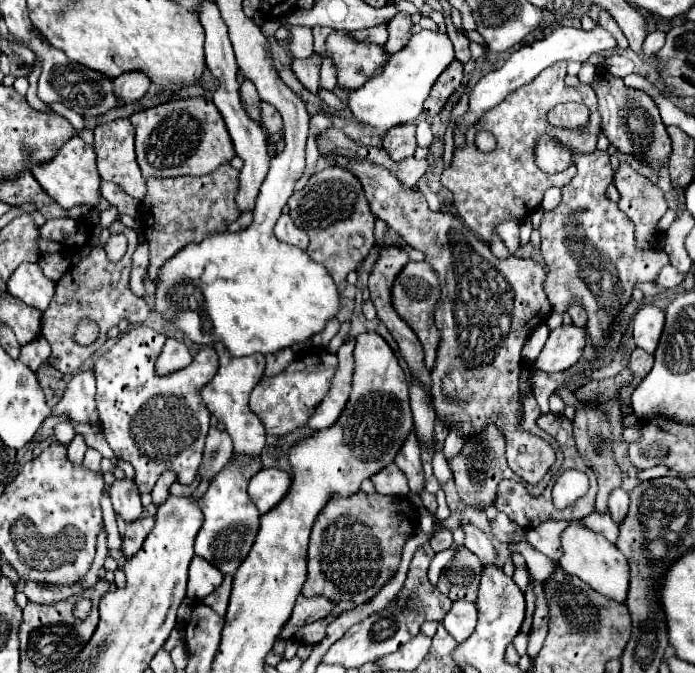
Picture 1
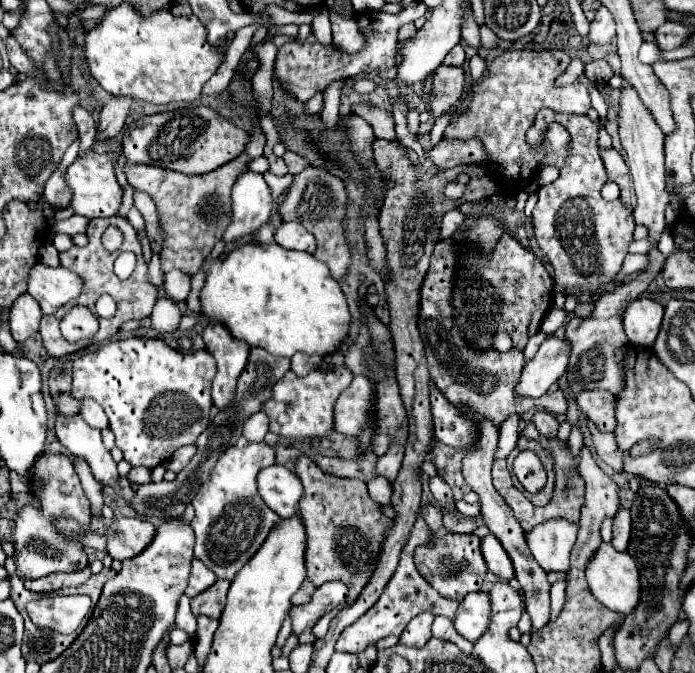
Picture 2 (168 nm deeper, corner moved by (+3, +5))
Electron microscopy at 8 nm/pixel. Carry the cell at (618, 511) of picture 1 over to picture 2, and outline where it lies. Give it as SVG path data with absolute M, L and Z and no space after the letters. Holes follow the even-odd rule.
M620 508L614 516L614 526L612 526L612 546L620 552L626 550L630 540L630 510Z

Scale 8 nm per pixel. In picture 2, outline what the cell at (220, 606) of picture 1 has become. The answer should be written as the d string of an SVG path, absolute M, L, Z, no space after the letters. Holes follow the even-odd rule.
M216 580L204 594L198 594L190 601L193 614L206 614L210 618L220 618L222 608L226 604L226 594L228 594L228 580Z

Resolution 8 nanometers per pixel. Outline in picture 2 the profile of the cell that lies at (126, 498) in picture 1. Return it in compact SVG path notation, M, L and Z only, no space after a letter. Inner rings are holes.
M58 416L56 438L66 450L70 450L70 454L86 458L94 478L100 484L114 488L116 492L120 490L120 474L116 470L116 462L112 460L110 452L102 446L100 430L88 426L80 416L74 418Z

